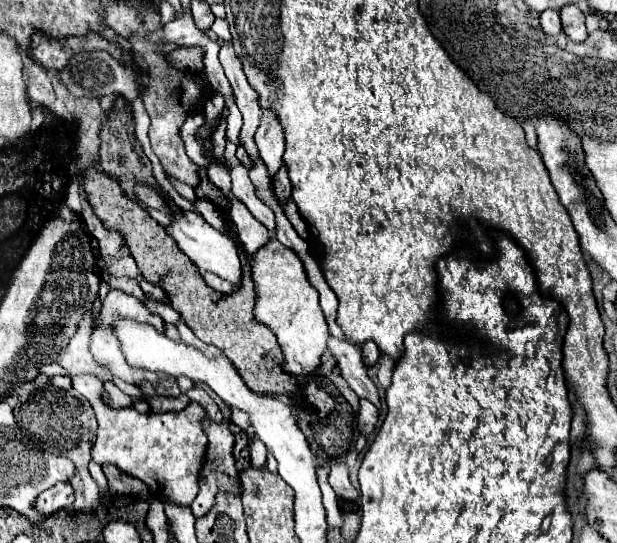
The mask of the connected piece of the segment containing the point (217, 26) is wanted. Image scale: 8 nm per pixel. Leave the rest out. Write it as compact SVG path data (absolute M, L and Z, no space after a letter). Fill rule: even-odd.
M215 18L210 30L215 32L219 39L229 41L232 40L232 36L229 30L229 25L225 19Z

